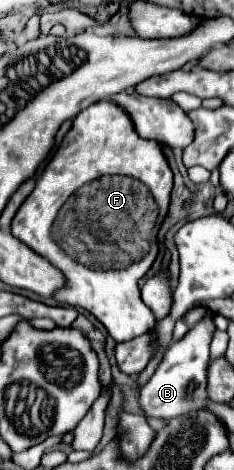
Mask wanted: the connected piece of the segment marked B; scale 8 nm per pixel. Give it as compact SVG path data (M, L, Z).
M208 313L180 341L172 341L152 379L142 387L140 405L146 417L172 419L190 411L206 409L206 373L210 361L210 341L216 331L214 313Z

